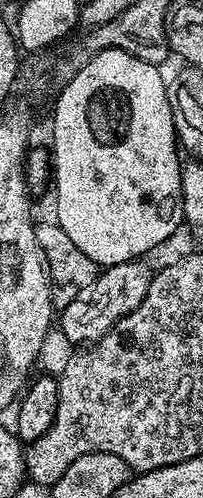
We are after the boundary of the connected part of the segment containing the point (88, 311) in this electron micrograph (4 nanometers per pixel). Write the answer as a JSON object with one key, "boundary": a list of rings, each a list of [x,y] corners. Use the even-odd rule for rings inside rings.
{"boundary":[[[145,260],[104,267],[98,273],[97,279],[87,288],[83,288],[83,292],[79,292],[79,296],[75,296],[75,300],[71,300],[71,304],[67,304],[60,311],[59,330],[61,326],[69,342],[81,342],[77,344],[97,342],[118,320],[139,306],[143,296],[147,296],[147,288],[153,276],[154,271],[149,270]]]}

